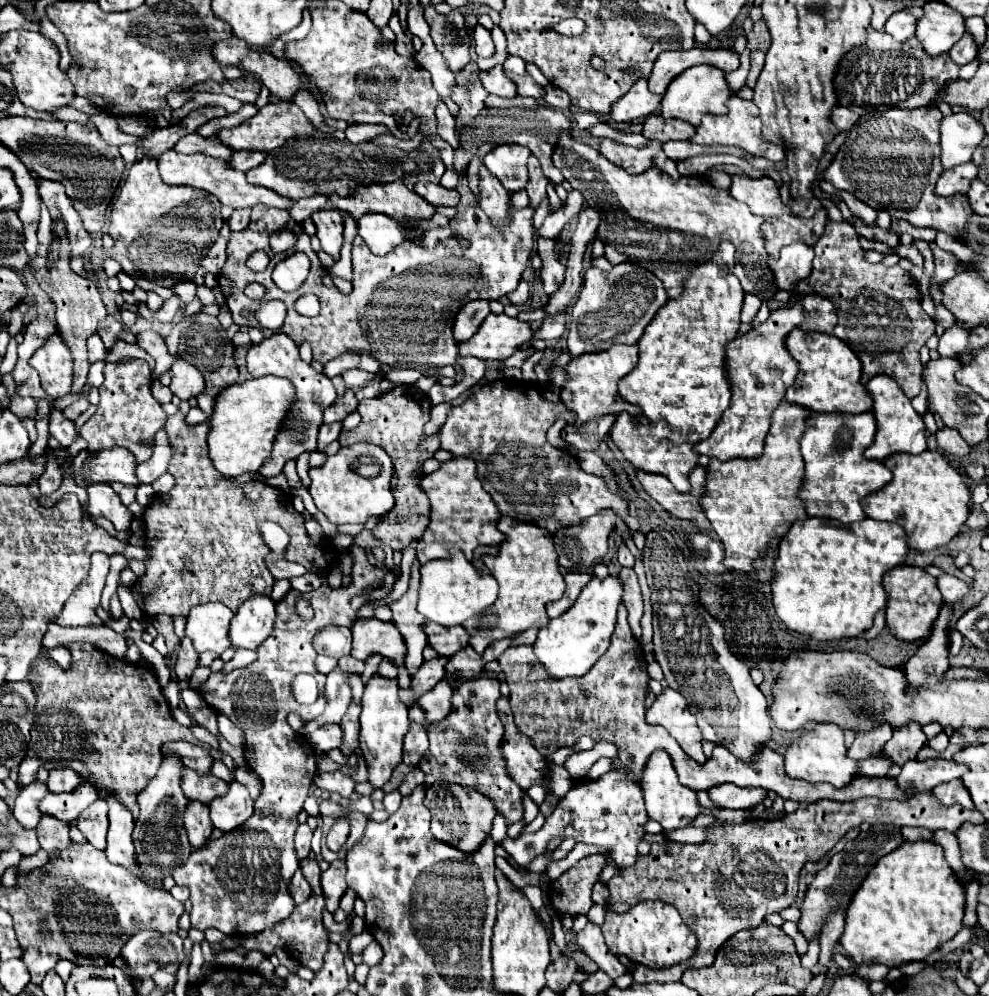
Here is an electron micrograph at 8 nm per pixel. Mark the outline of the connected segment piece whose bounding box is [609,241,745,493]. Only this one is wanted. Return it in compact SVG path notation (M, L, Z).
M723 241L709 261L691 271L683 281L683 293L675 299L669 299L661 311L653 317L653 323L645 327L637 347L639 361L637 367L627 373L619 383L619 395L633 405L641 407L641 417L631 417L627 413L617 415L609 437L621 449L625 459L641 471L665 475L679 493L689 491L689 471L697 465L699 453L693 451L693 445L715 429L723 411L729 407L731 387L725 371L725 343L737 337L741 325L739 315L743 307L745 291L741 289L739 279L733 275L735 267L735 247L729 241Z

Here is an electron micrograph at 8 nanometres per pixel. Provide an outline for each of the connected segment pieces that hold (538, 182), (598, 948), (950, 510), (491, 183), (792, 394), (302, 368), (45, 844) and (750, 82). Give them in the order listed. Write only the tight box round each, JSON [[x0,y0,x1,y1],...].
[[527,157,549,209],[577,923,627,979],[861,451,971,553],[479,163,509,227],[785,329,873,413],[247,333,337,477],[35,815,71,855],[747,51,765,87]]

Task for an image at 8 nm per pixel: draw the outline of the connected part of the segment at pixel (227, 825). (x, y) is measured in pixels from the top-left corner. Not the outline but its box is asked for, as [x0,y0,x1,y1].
[211,783,253,833]

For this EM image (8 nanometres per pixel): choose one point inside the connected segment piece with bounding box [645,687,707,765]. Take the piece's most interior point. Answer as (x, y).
(670, 710)

